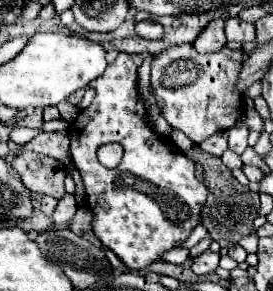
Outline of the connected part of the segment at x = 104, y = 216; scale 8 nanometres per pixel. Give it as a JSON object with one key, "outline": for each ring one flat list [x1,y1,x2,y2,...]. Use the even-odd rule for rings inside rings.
{"outline":[[119,52,113,64,109,64,103,76,95,78,91,84,95,88,95,98,87,110,77,114,69,126,71,138,71,158,81,174,87,206,93,214,91,230,101,240,101,244,111,250,129,270,143,270,163,256,163,252,181,246,191,230,201,222,201,206,205,204,207,186,197,178,197,166,191,158,177,152,167,140,155,134,147,122,143,98,137,92,137,66,127,52],[105,142,119,142,123,146,123,160,117,168,105,168,97,160,97,148]]}

